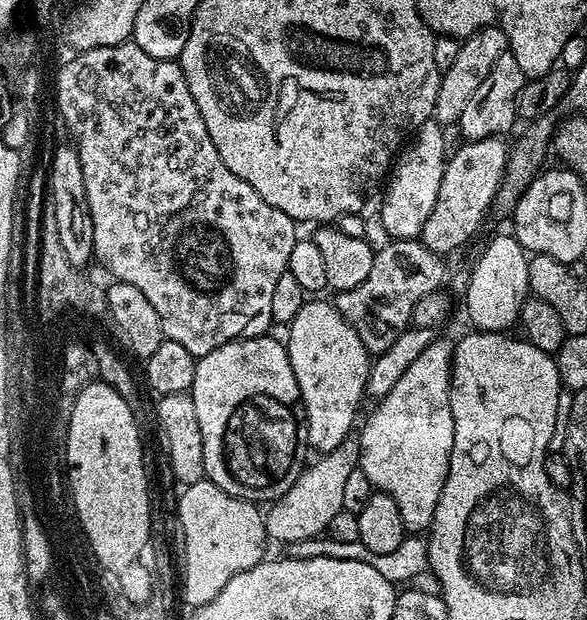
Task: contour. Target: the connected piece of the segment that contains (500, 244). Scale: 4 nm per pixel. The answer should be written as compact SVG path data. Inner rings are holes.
M496 235L484 247L476 259L472 271L467 272L468 285L462 292L464 307L468 310L471 326L477 331L507 332L507 327L517 326L520 310L529 298L528 261L530 255L515 235Z

